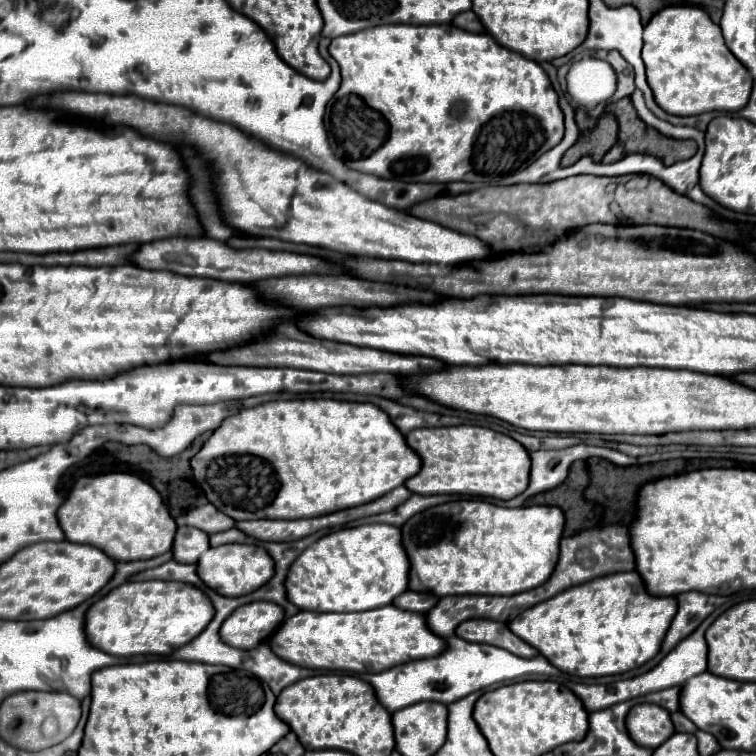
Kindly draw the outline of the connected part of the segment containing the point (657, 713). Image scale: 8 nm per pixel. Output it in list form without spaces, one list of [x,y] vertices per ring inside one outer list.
[[[637,704],[627,714],[627,730],[635,744],[653,750],[675,732],[675,726],[665,708],[657,704]]]

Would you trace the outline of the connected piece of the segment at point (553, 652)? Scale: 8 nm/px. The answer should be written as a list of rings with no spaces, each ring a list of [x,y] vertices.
[[[623,572],[573,586],[525,610],[509,628],[561,672],[597,678],[629,672],[655,658],[675,610],[677,602],[673,596],[651,596],[639,572]]]

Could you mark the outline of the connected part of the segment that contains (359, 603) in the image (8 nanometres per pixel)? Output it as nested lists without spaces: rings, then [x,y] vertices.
[[[363,524],[355,528],[343,528],[319,542],[311,544],[291,566],[285,588],[287,598],[299,610],[313,612],[363,612],[391,604],[397,596],[409,590],[409,558],[403,550],[403,534],[399,526],[391,524]]]

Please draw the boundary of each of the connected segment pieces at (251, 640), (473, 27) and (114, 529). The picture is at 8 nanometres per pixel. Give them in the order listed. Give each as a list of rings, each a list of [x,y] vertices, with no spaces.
[[[253,602],[245,604],[221,626],[221,638],[229,646],[251,650],[265,642],[285,620],[285,610],[275,602]]]
[[[463,12],[463,14],[457,14],[455,18],[453,18],[453,24],[457,26],[457,28],[463,28],[463,30],[469,30],[469,32],[483,32],[483,24],[481,24],[481,20],[477,18],[477,14],[475,12]]]
[[[127,472],[79,478],[57,516],[67,540],[95,544],[117,562],[147,560],[169,552],[177,530],[161,494],[147,480]]]

